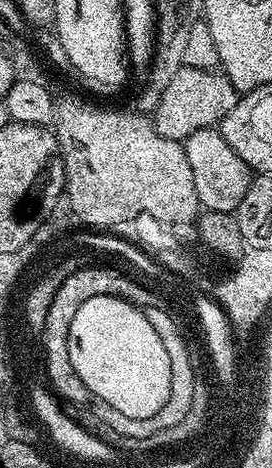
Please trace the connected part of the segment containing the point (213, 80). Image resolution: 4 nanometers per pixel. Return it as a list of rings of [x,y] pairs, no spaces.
[[[183,66],[176,76],[172,76],[168,88],[164,88],[157,108],[152,112],[152,121],[160,136],[182,142],[192,136],[192,132],[217,127],[222,117],[238,106],[239,97],[239,90],[228,81],[225,73],[217,69],[201,70]]]

